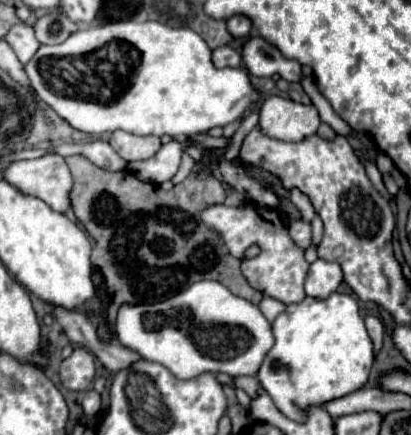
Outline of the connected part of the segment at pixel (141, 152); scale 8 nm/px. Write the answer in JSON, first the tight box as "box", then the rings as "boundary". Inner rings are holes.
{"box":[109,131,161,161],"boundary":[[[115,131],[111,135],[109,143],[125,161],[145,161],[145,159],[153,157],[161,147],[159,137],[155,137],[155,135],[139,137],[139,135],[127,133],[127,131]]]}

